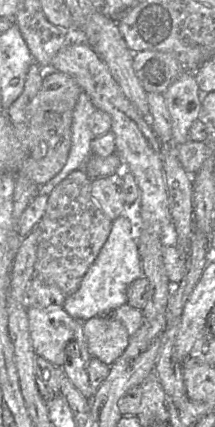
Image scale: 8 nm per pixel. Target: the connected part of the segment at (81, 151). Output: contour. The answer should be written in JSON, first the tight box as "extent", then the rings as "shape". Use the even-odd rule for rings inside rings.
{"extent":[38,91,94,195],"shape":[[[82,91],[73,110],[71,146],[66,163],[55,177],[40,187],[38,194],[49,195],[71,172],[82,168],[91,155],[91,141],[94,136],[88,125],[88,116],[92,107],[94,105],[88,95]]]}

